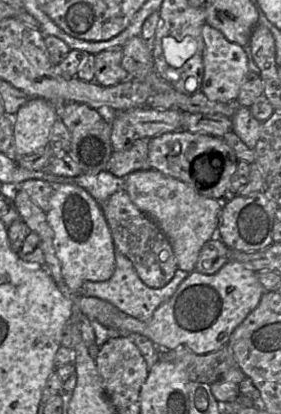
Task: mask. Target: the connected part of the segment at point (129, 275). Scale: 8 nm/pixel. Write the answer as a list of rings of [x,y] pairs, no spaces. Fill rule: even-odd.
[[[116,250],[115,263],[115,271],[109,280],[100,282],[86,281],[80,287],[78,294],[106,300],[125,314],[142,322],[150,320],[154,311],[175,293],[179,284],[189,275],[189,272],[177,269],[174,277],[167,285],[162,288],[150,288],[140,279],[132,262]]]

